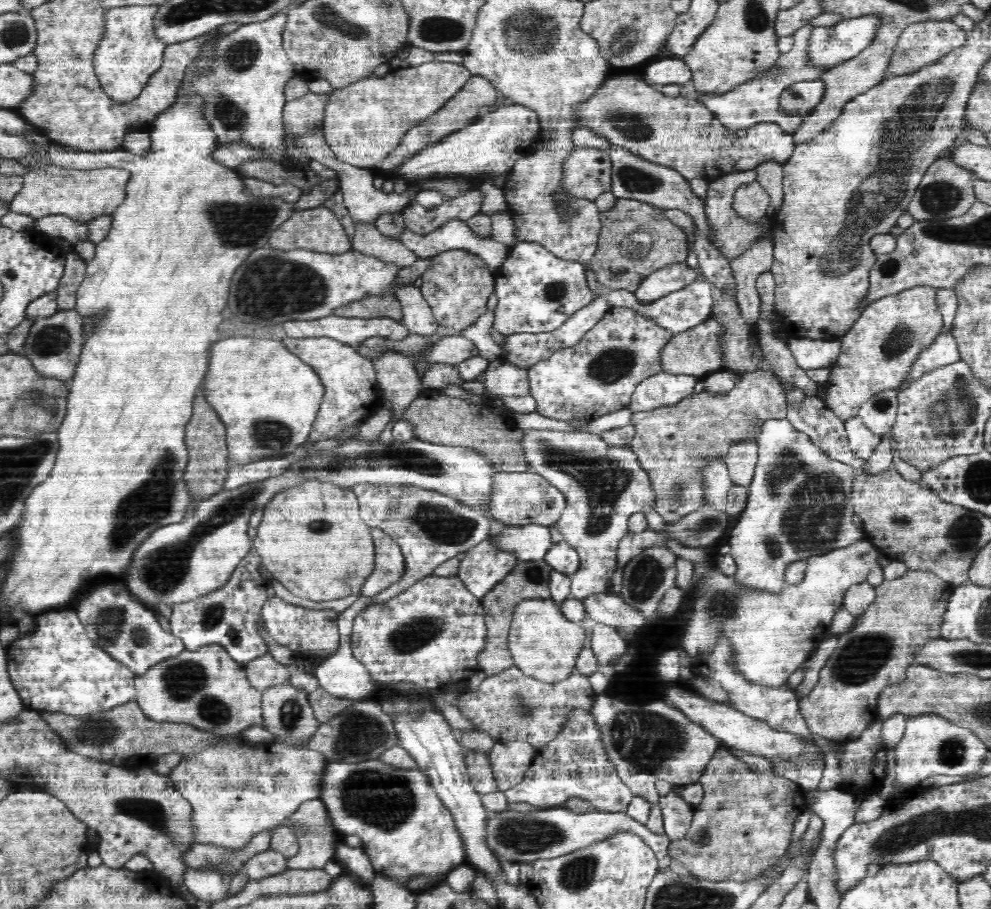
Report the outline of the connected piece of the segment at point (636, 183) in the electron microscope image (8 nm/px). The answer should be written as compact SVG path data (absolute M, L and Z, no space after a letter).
M578 126L572 132L572 137L573 146L598 148L610 155L612 175L610 191L612 191L615 198L639 200L665 210L682 210L694 219L697 230L702 231L705 235L711 235L711 226L707 223L704 201L698 199L698 195L692 191L692 187L688 183L689 180L684 179L682 175L678 174L678 171L647 161L645 158L638 156L637 153L622 148L621 145L610 144L608 137L592 132L589 128Z

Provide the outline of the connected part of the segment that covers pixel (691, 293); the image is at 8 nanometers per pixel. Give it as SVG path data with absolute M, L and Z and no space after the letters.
M696 280L686 289L675 291L652 303L642 303L636 299L634 293L626 290L602 290L608 298L608 303L612 307L632 307L643 314L645 318L652 318L656 324L662 326L665 330L672 332L673 335L691 330L694 326L704 323L713 314L712 308L714 299L712 295L712 283Z

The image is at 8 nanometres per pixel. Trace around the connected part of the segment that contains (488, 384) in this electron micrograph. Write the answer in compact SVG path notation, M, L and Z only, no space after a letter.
M490 361L481 380L488 399L502 400L504 397L524 397L531 395L528 368L521 370L510 363Z

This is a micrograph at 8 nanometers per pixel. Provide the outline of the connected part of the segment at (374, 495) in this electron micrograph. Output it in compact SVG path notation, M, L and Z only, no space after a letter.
M356 485L350 488L357 496L362 520L371 528L381 529L394 538L401 547L406 560L404 576L383 590L370 596L368 605L375 605L390 597L398 596L410 588L415 581L433 574L435 568L446 560L464 554L491 536L494 521L486 518L481 511L465 506L454 497L442 492L412 486L367 486Z

